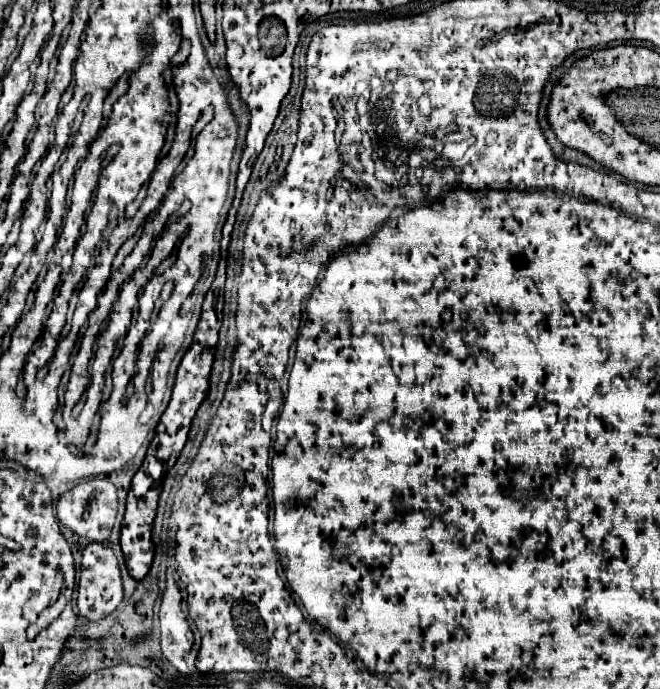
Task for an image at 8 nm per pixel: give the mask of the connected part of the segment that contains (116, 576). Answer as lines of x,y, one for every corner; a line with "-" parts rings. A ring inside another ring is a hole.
92,542
82,552
82,564
80,564
80,578
78,578
78,610
88,620
102,620
108,614
116,610
116,606
122,602
122,578
120,568
114,552
98,542

